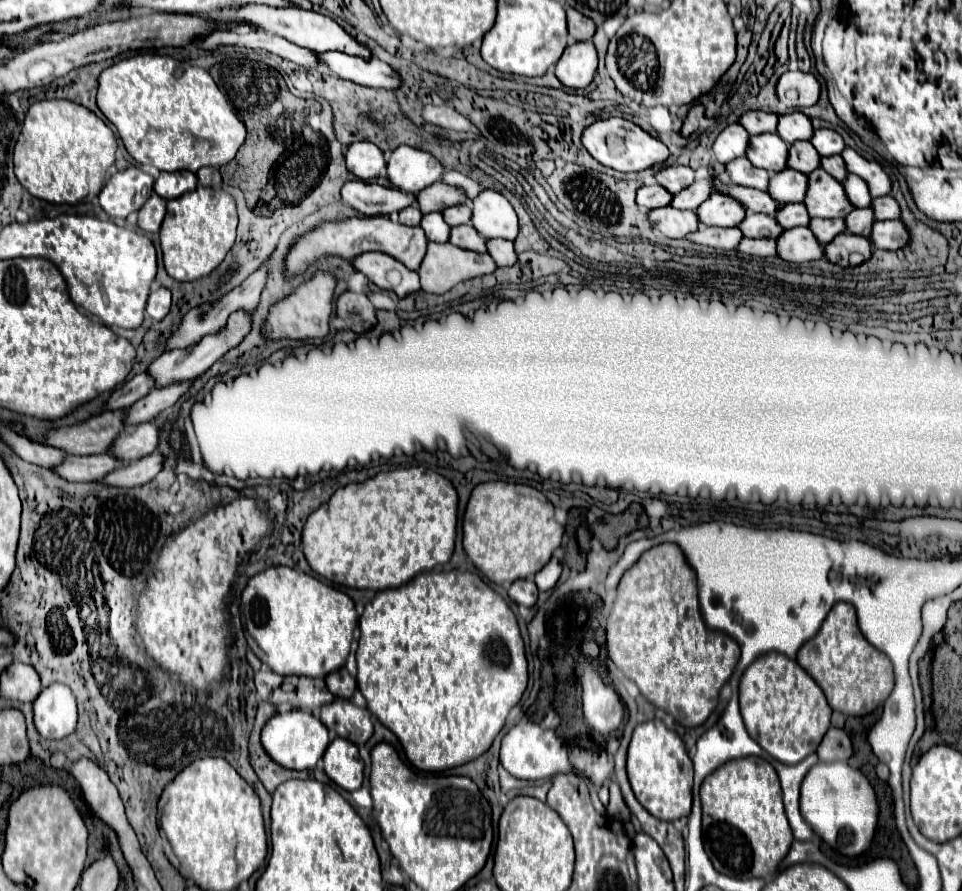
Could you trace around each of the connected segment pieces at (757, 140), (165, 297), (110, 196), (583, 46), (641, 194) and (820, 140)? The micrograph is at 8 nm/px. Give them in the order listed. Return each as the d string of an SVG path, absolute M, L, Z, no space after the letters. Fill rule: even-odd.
M764 133L750 137L750 145L746 149L746 157L754 167L766 171L782 171L786 167L786 143L774 133Z
M158 287L156 291L152 291L148 295L148 303L146 303L146 313L160 321L164 319L164 315L170 311L170 291L166 287Z
M140 167L118 171L102 187L100 205L112 219L128 217L132 211L138 211L152 195L152 183L152 175L144 173Z
M592 41L570 43L556 63L556 77L570 89L582 89L592 81L598 57Z
M656 183L648 185L648 187L640 187L636 193L636 203L646 209L666 207L666 205L670 205L670 201L672 201L672 195L666 193L666 189L658 187Z
M818 129L818 131L814 131L810 143L814 145L814 149L816 149L822 157L824 157L824 155L838 155L838 153L842 153L842 149L844 149L842 137L840 137L836 131L832 131L832 129Z

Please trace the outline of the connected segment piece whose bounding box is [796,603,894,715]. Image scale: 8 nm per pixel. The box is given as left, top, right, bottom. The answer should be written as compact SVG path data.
M836 603L830 609L820 631L800 647L796 661L822 687L830 707L844 715L872 713L894 687L890 659L864 639L850 603Z

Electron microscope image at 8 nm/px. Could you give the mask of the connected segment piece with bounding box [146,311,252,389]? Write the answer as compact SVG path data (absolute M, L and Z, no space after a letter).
M238 311L238 313L232 313L230 315L230 321L228 321L228 327L218 333L218 337L204 337L198 345L194 345L194 349L174 349L170 353L162 353L156 361L152 361L146 369L146 373L154 379L156 387L162 389L162 387L168 387L168 385L174 385L178 381L186 383L186 381L192 381L196 379L198 375L202 375L214 361L218 361L228 349L232 349L234 345L238 345L244 337L246 331L250 331L250 315Z

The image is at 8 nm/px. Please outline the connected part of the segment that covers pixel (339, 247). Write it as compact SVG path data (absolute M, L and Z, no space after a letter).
M382 215L350 217L350 219L342 219L342 221L324 221L294 239L294 243L290 245L286 259L284 259L286 277L290 279L292 273L300 273L302 269L314 265L314 261L318 261L318 257L334 255L334 257L352 261L354 257L358 257L364 251L382 251L382 253L394 255L394 259L404 263L408 269L416 271L426 253L426 235L420 227L406 227L406 225L394 223Z

